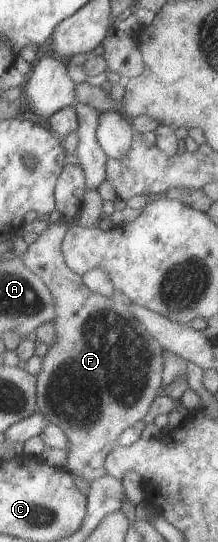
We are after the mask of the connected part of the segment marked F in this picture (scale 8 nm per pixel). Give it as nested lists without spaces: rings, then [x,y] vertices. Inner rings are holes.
[[[61,217],[42,232],[38,240],[31,244],[28,254],[21,258],[50,285],[57,300],[57,312],[60,313],[55,320],[57,343],[50,347],[43,358],[38,375],[39,411],[47,416],[50,423],[63,428],[69,436],[71,451],[66,469],[92,483],[110,475],[107,460],[119,446],[119,437],[126,429],[145,420],[165,387],[166,348],[132,312],[134,302],[125,292],[117,290],[113,297],[94,292],[85,283],[84,277],[70,268],[63,244],[73,226],[72,220]]]

